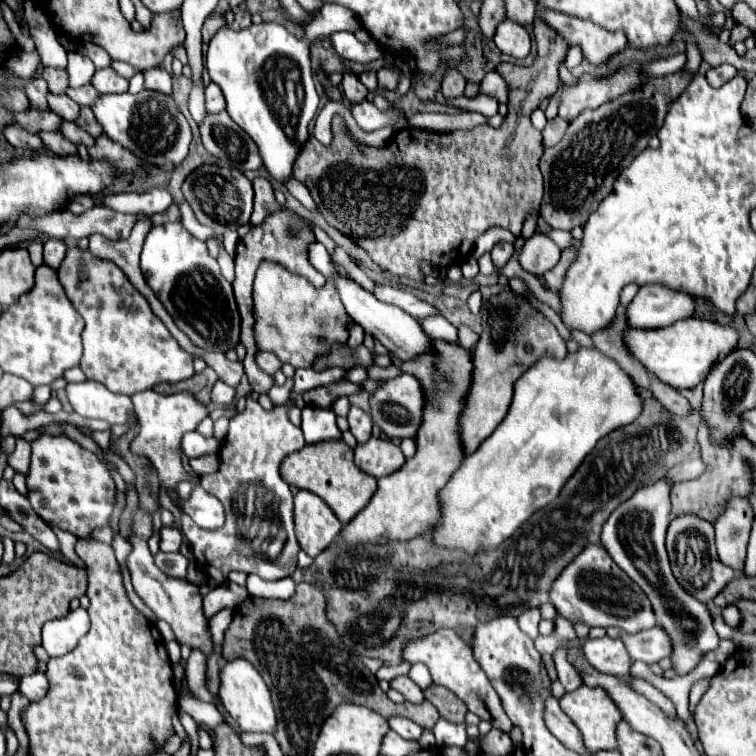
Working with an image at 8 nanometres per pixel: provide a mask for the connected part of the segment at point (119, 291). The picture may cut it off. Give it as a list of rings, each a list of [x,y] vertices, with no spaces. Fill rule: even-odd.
[[[69,247],[57,273],[69,301],[85,321],[83,357],[79,367],[83,369],[87,379],[103,383],[111,393],[121,393],[131,397],[139,391],[153,389],[153,385],[157,383],[179,383],[195,375],[193,357],[179,347],[179,343],[173,339],[173,335],[167,331],[161,319],[153,315],[147,299],[129,283],[125,273],[115,263],[111,263],[109,259],[91,255],[89,249],[81,251],[79,247]]]

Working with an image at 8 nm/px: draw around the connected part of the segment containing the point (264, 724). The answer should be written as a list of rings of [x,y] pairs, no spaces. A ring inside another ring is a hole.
[[[233,659],[223,663],[221,671],[219,671],[219,697],[225,705],[225,709],[229,711],[229,715],[239,723],[239,727],[245,733],[275,733],[275,709],[271,703],[271,693],[269,687],[265,685],[263,677],[259,675],[259,671],[247,661],[247,659]]]

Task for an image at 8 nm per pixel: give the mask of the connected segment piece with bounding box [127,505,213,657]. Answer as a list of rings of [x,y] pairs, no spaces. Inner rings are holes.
[[[139,505],[137,511],[133,513],[133,521],[129,525],[129,537],[127,537],[129,545],[133,547],[127,557],[127,569],[131,573],[133,587],[135,587],[137,595],[143,599],[143,603],[157,615],[157,619],[163,619],[171,625],[173,633],[181,645],[183,643],[191,645],[191,649],[199,647],[209,657],[213,647],[211,647],[211,639],[209,639],[209,623],[203,617],[203,599],[199,595],[199,587],[195,587],[193,583],[187,583],[185,579],[173,579],[155,565],[155,559],[147,547],[147,541],[151,535],[153,535],[153,517],[147,509],[143,509]]]

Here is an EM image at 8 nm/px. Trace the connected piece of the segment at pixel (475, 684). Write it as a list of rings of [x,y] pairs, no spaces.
[[[439,629],[431,635],[425,635],[419,639],[409,639],[403,647],[403,661],[425,663],[429,667],[429,673],[431,673],[431,679],[435,685],[441,685],[441,687],[453,691],[455,695],[459,695],[461,701],[465,701],[465,705],[469,707],[469,711],[473,711],[481,719],[489,719],[493,723],[493,727],[497,727],[505,733],[511,731],[513,723],[505,715],[499,695],[491,687],[483,669],[477,665],[471,647],[457,635],[455,629]]]

